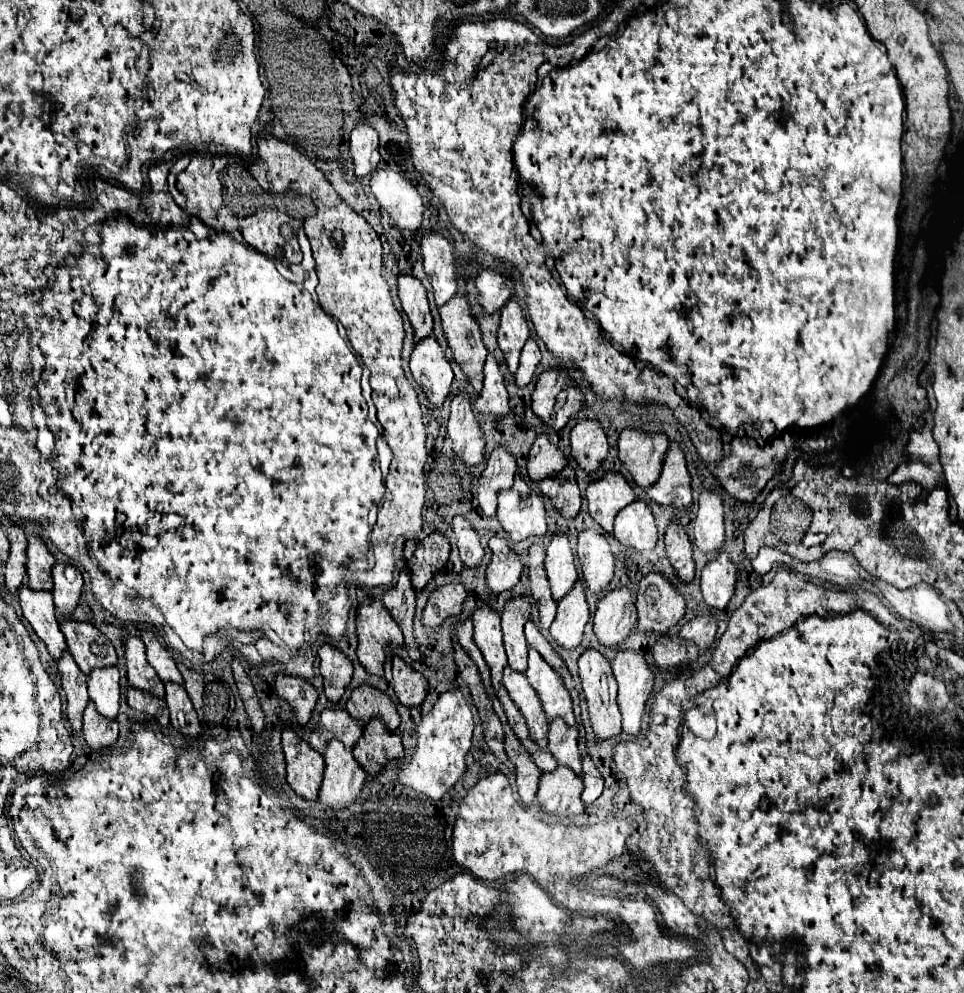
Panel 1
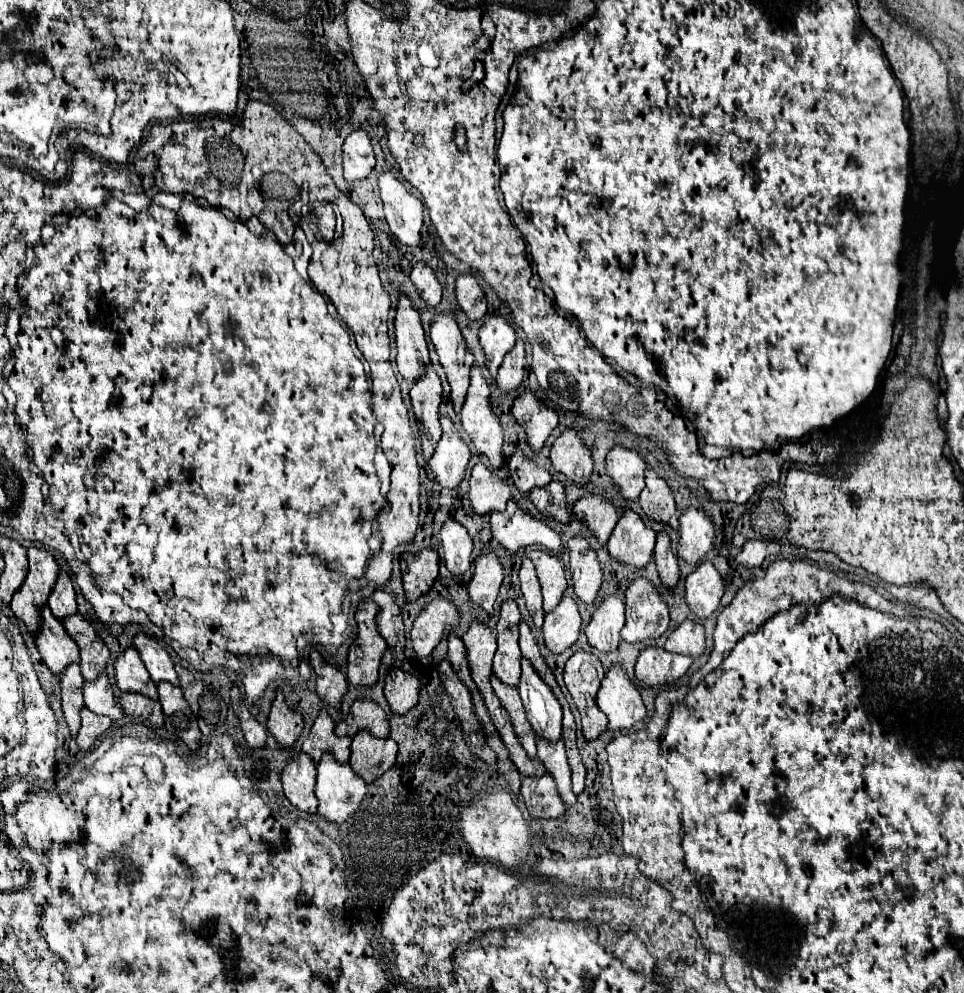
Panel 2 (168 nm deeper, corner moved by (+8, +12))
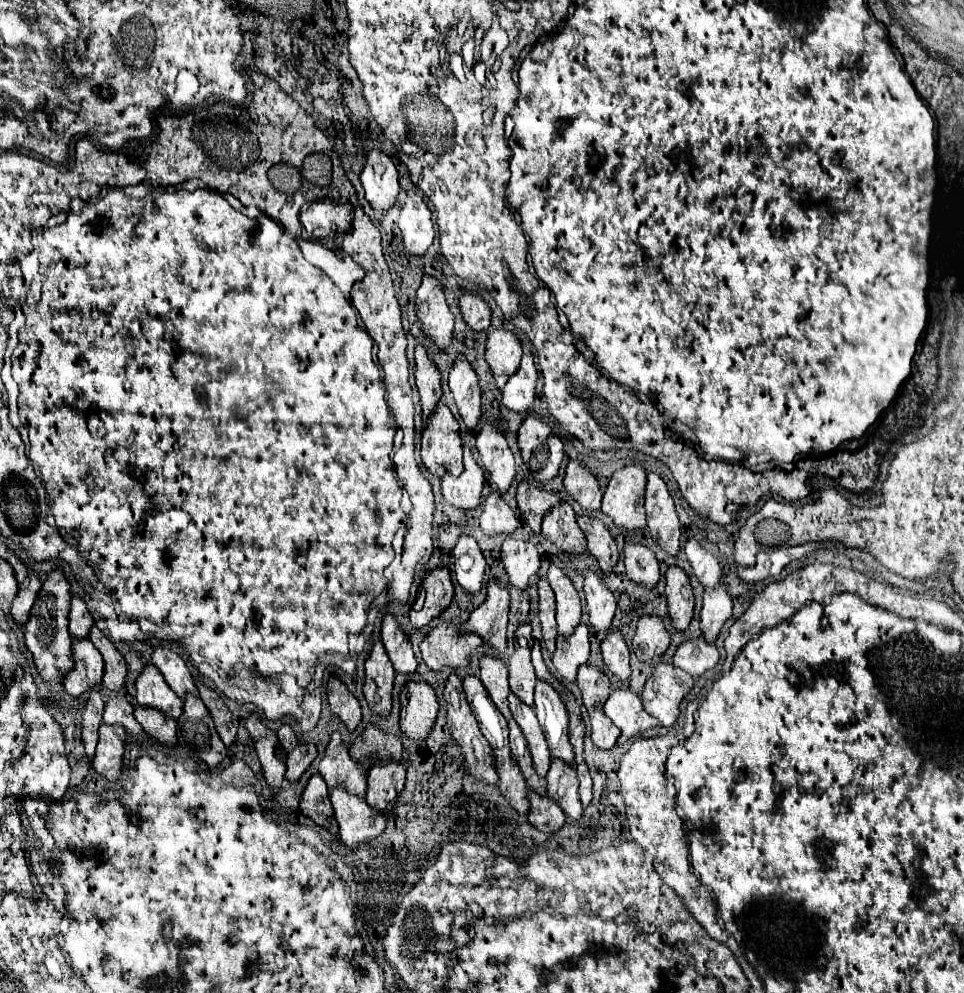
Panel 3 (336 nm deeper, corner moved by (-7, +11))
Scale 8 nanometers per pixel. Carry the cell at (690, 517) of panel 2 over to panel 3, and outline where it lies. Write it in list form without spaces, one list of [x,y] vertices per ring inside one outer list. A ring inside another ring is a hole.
[[[691,538],[687,542],[685,554],[687,554],[691,570],[693,570],[695,578],[701,582],[701,586],[715,588],[715,584],[719,584],[719,578],[721,578],[721,566],[715,560],[715,556],[709,550],[705,550],[703,544],[697,542],[695,538]]]

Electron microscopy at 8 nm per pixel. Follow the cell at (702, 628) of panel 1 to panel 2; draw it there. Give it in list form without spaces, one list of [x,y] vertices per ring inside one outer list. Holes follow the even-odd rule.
[[[692,619],[682,621],[670,633],[664,649],[666,651],[672,651],[672,653],[692,655],[692,657],[702,655],[704,649],[706,649],[706,639],[704,639],[704,627],[702,627],[702,623],[692,621]]]

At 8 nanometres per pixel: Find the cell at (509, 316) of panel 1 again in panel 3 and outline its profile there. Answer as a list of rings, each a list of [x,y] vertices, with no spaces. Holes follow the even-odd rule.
[[[503,328],[489,330],[485,360],[491,368],[497,390],[501,390],[505,386],[505,382],[509,380],[509,376],[517,372],[521,354],[523,354],[521,342],[517,340],[517,336],[513,332],[503,330]]]

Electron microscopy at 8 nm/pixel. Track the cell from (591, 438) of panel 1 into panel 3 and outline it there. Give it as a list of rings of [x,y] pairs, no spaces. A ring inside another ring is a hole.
[[[569,462],[563,486],[567,494],[585,510],[595,512],[601,506],[601,490],[597,478],[579,462]]]

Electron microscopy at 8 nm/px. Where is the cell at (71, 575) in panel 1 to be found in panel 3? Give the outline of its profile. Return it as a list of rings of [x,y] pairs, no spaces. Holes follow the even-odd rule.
[[[81,598],[71,600],[71,612],[69,612],[69,634],[71,638],[87,638],[93,626],[93,616],[89,614],[85,602]]]

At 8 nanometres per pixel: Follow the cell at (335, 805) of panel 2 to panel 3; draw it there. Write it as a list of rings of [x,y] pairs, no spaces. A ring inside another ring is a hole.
[[[343,788],[331,792],[331,804],[335,810],[335,820],[339,824],[341,842],[355,850],[361,844],[377,838],[385,830],[385,818],[373,808],[367,808],[365,798],[357,798]]]

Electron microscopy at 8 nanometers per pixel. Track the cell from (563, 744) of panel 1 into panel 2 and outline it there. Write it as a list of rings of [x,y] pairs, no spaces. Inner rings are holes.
[[[538,737],[538,757],[546,765],[546,771],[556,779],[556,787],[560,791],[560,797],[564,799],[566,805],[576,803],[576,795],[570,789],[570,765],[566,759],[566,747],[564,739],[550,741],[544,737]]]

